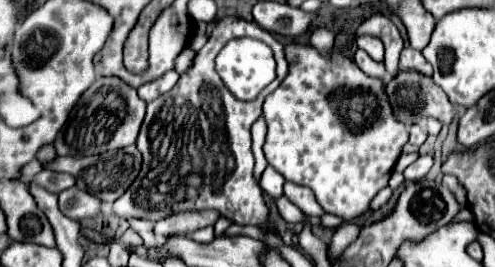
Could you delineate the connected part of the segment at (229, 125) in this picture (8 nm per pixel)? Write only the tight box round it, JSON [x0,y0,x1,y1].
[114,17,288,227]

